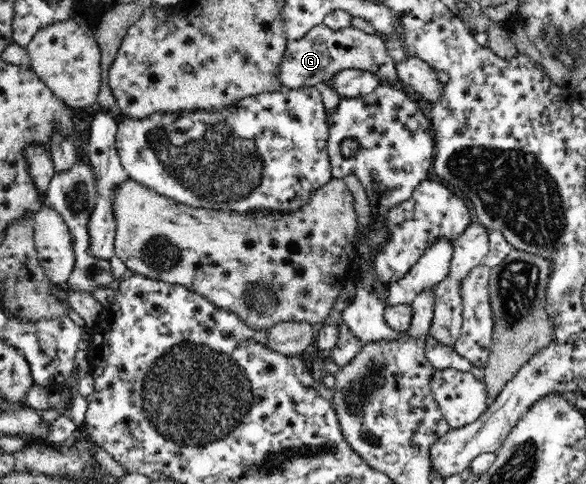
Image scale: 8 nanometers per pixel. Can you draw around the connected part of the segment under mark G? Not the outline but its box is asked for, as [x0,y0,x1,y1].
[278,23,400,89]

